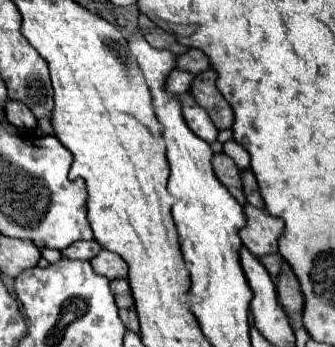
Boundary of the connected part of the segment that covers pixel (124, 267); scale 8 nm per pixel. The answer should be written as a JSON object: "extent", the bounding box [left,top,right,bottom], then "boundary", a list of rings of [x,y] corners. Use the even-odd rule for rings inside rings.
{"extent":[90,250,128,280],"boundary":[[[102,250],[96,258],[90,260],[92,268],[96,270],[96,274],[106,276],[108,280],[116,280],[116,278],[126,278],[128,276],[128,264],[114,252],[110,250]]]}

